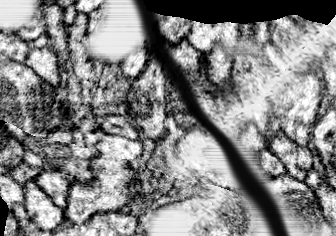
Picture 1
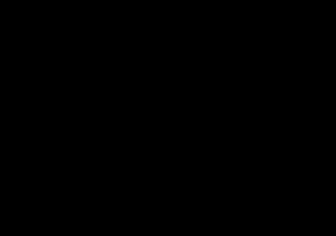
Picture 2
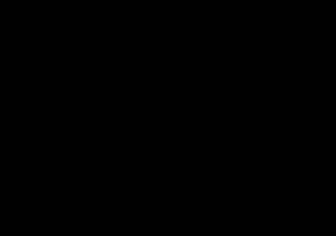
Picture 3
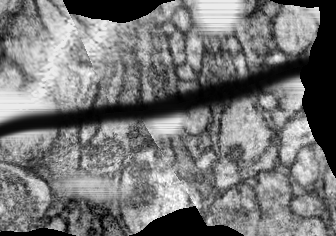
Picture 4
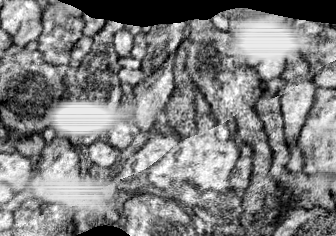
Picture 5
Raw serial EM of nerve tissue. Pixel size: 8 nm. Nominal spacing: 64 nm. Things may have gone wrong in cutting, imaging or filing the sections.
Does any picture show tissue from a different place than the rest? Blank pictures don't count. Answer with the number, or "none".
none

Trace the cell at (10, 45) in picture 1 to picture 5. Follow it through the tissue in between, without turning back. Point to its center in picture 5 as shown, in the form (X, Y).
(0, 40)

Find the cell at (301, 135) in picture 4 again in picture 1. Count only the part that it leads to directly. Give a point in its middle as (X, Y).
(54, 183)

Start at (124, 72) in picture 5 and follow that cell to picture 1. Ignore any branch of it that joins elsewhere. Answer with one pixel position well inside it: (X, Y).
(135, 64)

